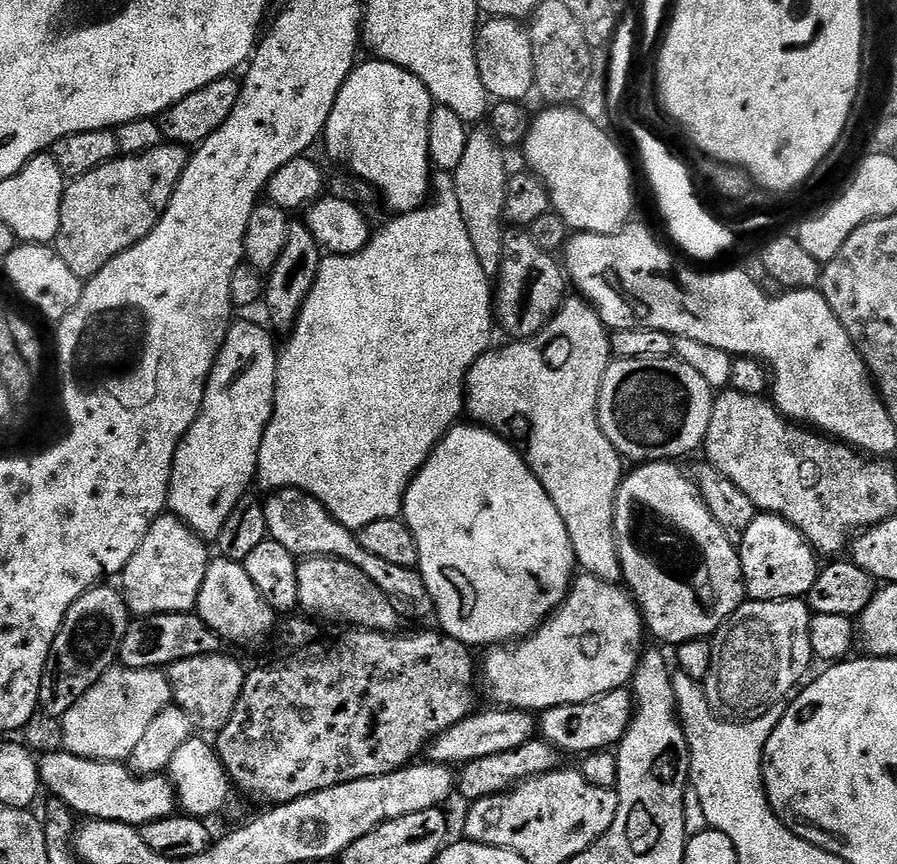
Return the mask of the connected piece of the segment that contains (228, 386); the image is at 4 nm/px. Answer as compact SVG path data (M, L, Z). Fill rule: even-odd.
M237 319L228 329L216 365L212 367L208 384L204 387L204 401L198 418L181 438L172 463L167 507L171 515L176 516L186 527L193 528L208 542L215 541L222 525L226 523L226 518L230 518L234 506L238 506L238 498L242 498L256 480L258 450L272 417L276 393L278 344L272 341L273 333L265 328L260 324L251 324L248 320Z

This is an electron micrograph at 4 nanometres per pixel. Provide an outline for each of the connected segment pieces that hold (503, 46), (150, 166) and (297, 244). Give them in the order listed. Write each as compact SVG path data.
M500 17L487 19L477 29L476 61L483 85L493 99L522 102L535 89L533 43L530 42L527 25L521 20Z
M165 142L137 156L117 155L116 159L98 166L98 170L90 170L90 174L82 174L77 180L71 181L64 190L60 225L54 241L62 262L66 262L74 274L87 282L118 253L133 248L142 238L150 235L182 178L182 170L186 170L189 155L187 147Z
M303 222L289 223L286 234L286 246L282 246L282 255L274 262L272 271L267 273L262 297L263 307L268 307L268 316L272 319L271 327L281 334L291 332L304 309L310 290L314 290L314 282L318 278L318 270L322 259L320 243L310 234L307 224Z

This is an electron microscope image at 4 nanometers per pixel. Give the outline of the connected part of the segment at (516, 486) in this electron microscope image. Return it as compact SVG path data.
M475 422L464 423L457 423L441 438L436 444L436 449L429 454L427 462L420 467L418 474L410 482L404 495L402 519L418 542L418 571L426 582L426 590L430 590L435 615L440 615L439 627L455 640L461 640L469 646L504 646L509 642L523 640L525 636L531 636L564 603L568 589L577 575L578 565L570 534L566 530L566 522L562 522L562 514L554 510L554 502L550 502L546 490L538 482L536 475L529 470L528 463L520 457L520 453L497 432L492 432Z

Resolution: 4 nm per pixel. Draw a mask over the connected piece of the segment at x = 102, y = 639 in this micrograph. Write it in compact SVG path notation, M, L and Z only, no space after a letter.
M97 586L86 590L76 599L74 606L66 610L66 618L62 618L62 626L50 646L50 654L46 658L42 674L39 711L46 715L62 718L120 659L120 647L126 638L126 630L130 623L128 603L119 587L104 587Z

